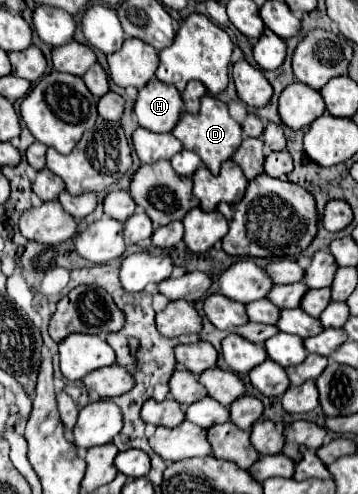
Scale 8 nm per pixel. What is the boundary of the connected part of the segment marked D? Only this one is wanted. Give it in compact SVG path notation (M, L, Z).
M207 95L201 99L201 111L197 115L185 113L177 123L177 127L173 129L173 135L183 143L185 149L195 151L213 175L219 175L221 163L231 159L231 155L241 145L241 125L229 115L227 105L223 101Z

